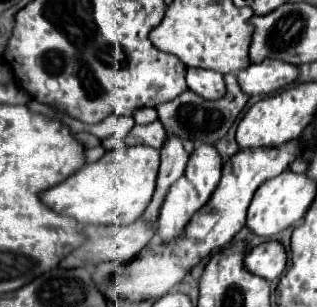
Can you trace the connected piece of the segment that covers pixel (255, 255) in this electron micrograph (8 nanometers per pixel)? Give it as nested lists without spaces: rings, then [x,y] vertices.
[[[270,239],[248,251],[244,265],[250,273],[272,281],[282,275],[282,271],[286,269],[286,261],[288,261],[286,247],[280,241]]]

